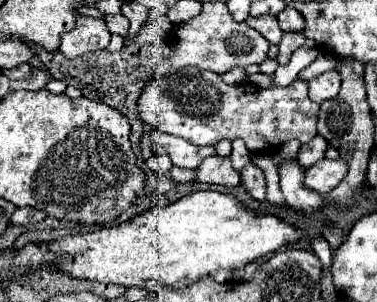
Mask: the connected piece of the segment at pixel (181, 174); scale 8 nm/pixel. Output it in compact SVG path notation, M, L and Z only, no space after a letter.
M172 167L170 175L172 175L172 181L176 181L176 183L190 183L196 179L196 171L186 171L186 169L178 169L178 167Z

